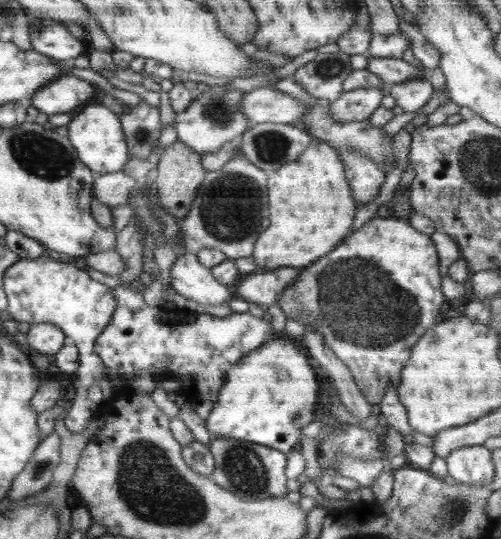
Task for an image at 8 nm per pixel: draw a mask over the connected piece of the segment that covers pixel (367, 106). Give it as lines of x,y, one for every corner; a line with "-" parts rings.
362,87
349,92
343,91
338,99
328,103
328,113
338,123
364,121
381,105
386,90
378,87

